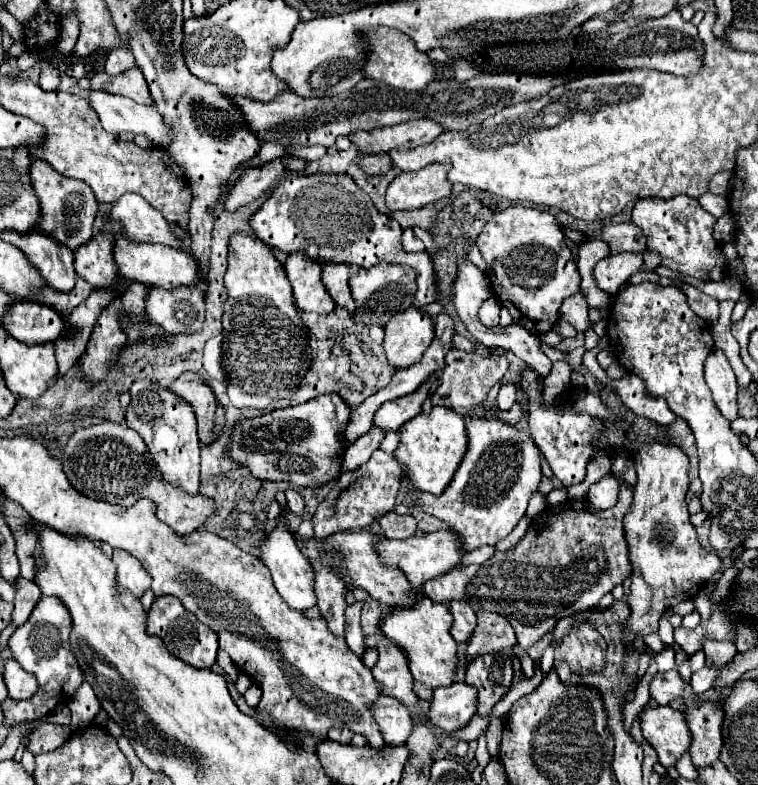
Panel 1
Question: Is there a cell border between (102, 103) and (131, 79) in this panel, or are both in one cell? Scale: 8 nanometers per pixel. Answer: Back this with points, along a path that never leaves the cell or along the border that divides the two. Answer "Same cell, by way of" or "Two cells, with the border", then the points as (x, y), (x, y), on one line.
Two cells, with the border (92, 91), (103, 90), (105, 93), (117, 94), (121, 97), (129, 98), (131, 101), (146, 106), (151, 106), (153, 103)

